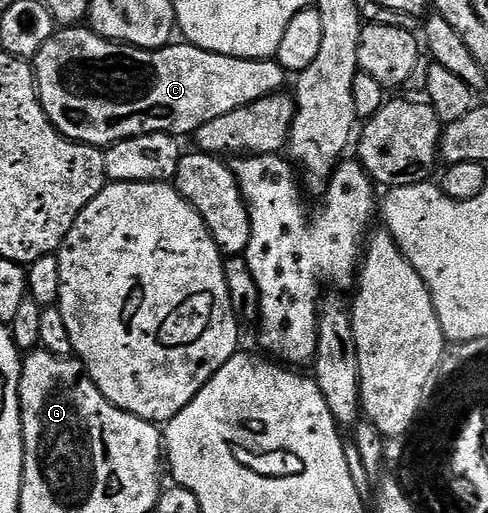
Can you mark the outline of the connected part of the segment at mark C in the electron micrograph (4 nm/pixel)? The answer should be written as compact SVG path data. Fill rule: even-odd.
M68 25L63 29L57 29L50 37L50 41L46 41L46 45L42 45L42 49L36 54L34 70L36 72L36 88L40 90L40 104L46 113L46 117L50 117L52 124L67 139L73 139L75 143L85 143L87 147L99 147L101 149L107 149L114 143L120 143L123 139L133 139L139 135L149 135L150 133L166 133L177 137L191 136L202 125L206 125L206 121L214 121L214 117L226 117L226 113L234 113L234 109L242 109L268 95L283 92L285 90L284 78L286 78L284 68L276 62L275 58L243 59L242 57L226 57L218 53L210 53L206 49L196 47L193 43L187 41L176 41L167 47L159 47L157 51L147 51L141 47L131 47L125 43L115 43L109 39L104 39L84 25Z

